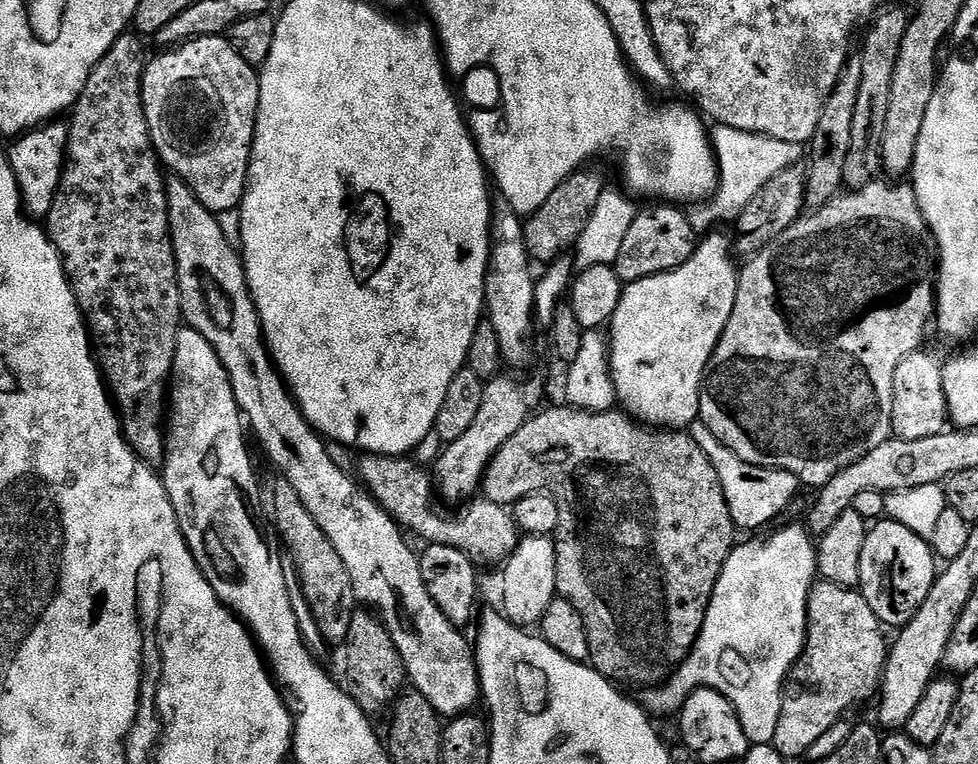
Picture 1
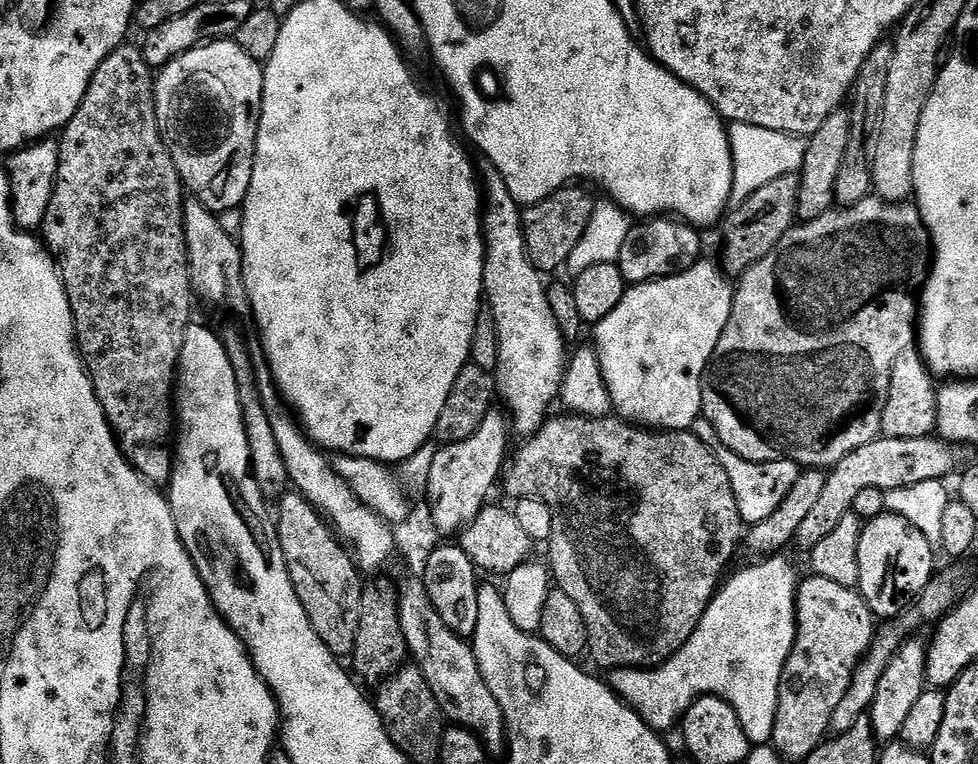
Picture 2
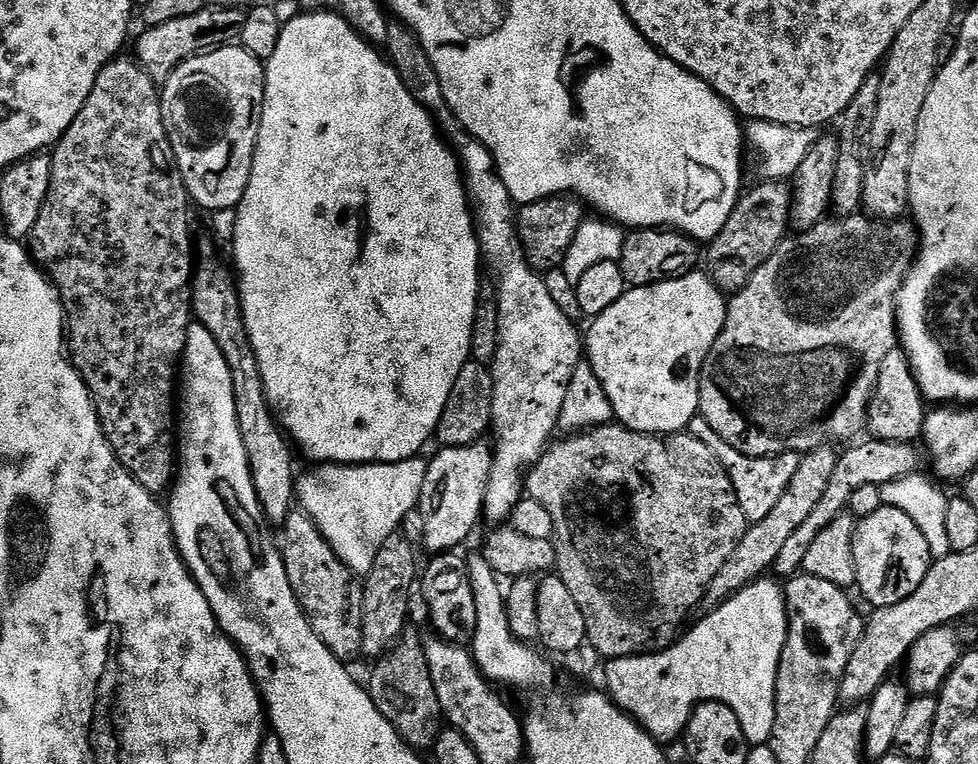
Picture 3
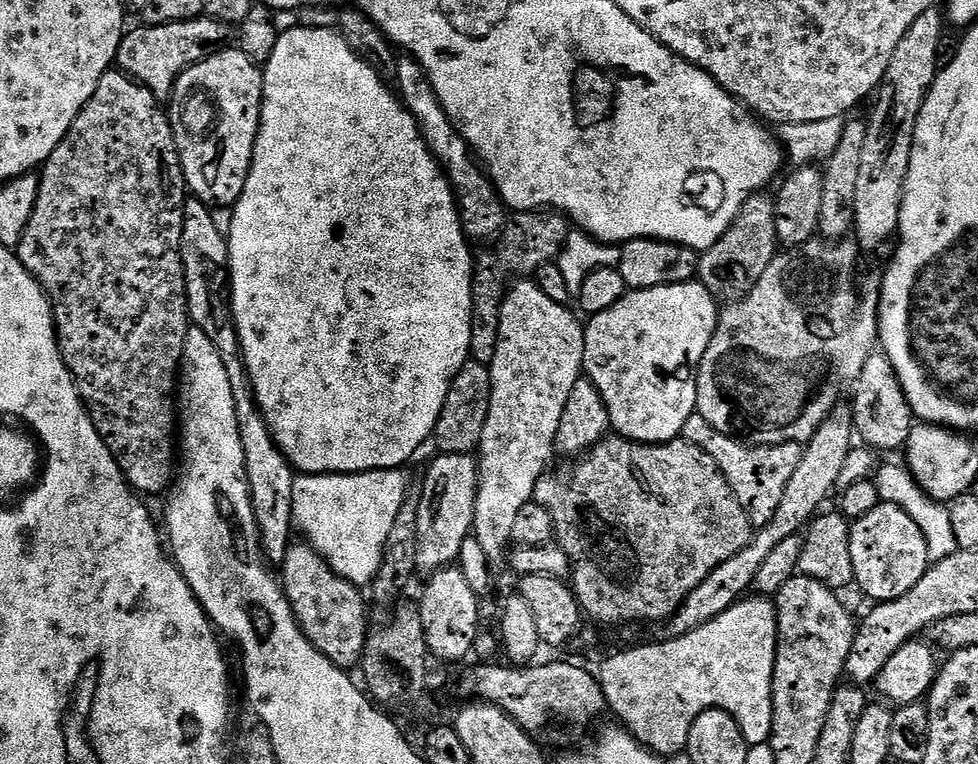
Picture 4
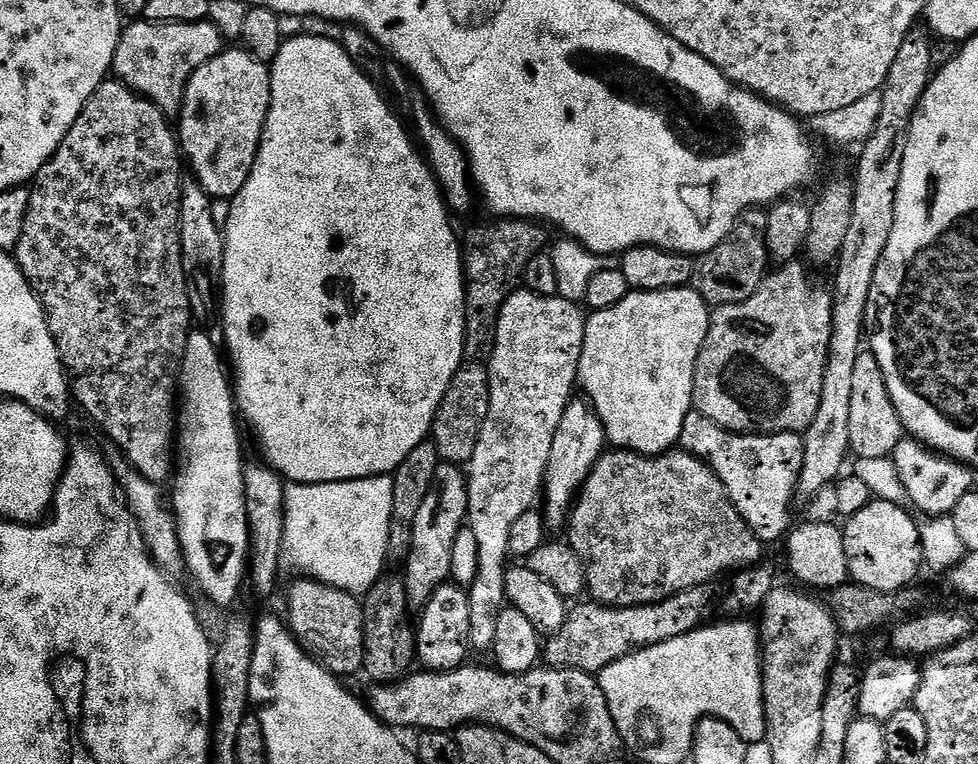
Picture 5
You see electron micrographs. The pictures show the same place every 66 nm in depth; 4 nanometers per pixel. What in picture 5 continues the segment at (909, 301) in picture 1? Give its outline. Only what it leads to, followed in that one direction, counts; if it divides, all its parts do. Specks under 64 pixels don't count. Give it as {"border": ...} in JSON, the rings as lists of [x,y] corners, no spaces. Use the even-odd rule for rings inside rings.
{"border":[[[793,262],[779,265],[775,269],[777,272],[772,270],[765,275],[764,281],[758,286],[758,290],[754,294],[750,294],[750,298],[746,298],[746,302],[722,304],[711,313],[708,322],[708,333],[702,342],[702,350],[698,354],[694,386],[692,387],[693,409],[706,414],[706,418],[710,418],[710,422],[718,422],[718,426],[722,426],[731,432],[745,434],[767,434],[770,432],[799,432],[803,434],[814,422],[814,414],[818,414],[822,402],[822,384],[828,365],[828,351],[830,350],[830,338],[832,337],[833,289],[830,287],[829,281],[827,284],[826,281],[819,280],[816,276],[812,276],[808,280],[809,265],[800,263]]]}

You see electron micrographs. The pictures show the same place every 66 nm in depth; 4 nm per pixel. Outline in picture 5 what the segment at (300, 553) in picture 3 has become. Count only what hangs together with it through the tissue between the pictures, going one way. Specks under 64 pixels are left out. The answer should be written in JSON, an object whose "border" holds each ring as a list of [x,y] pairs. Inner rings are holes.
{"border":[[[296,578],[288,588],[286,623],[305,653],[333,676],[345,678],[363,669],[364,605],[353,593],[317,580]]]}

